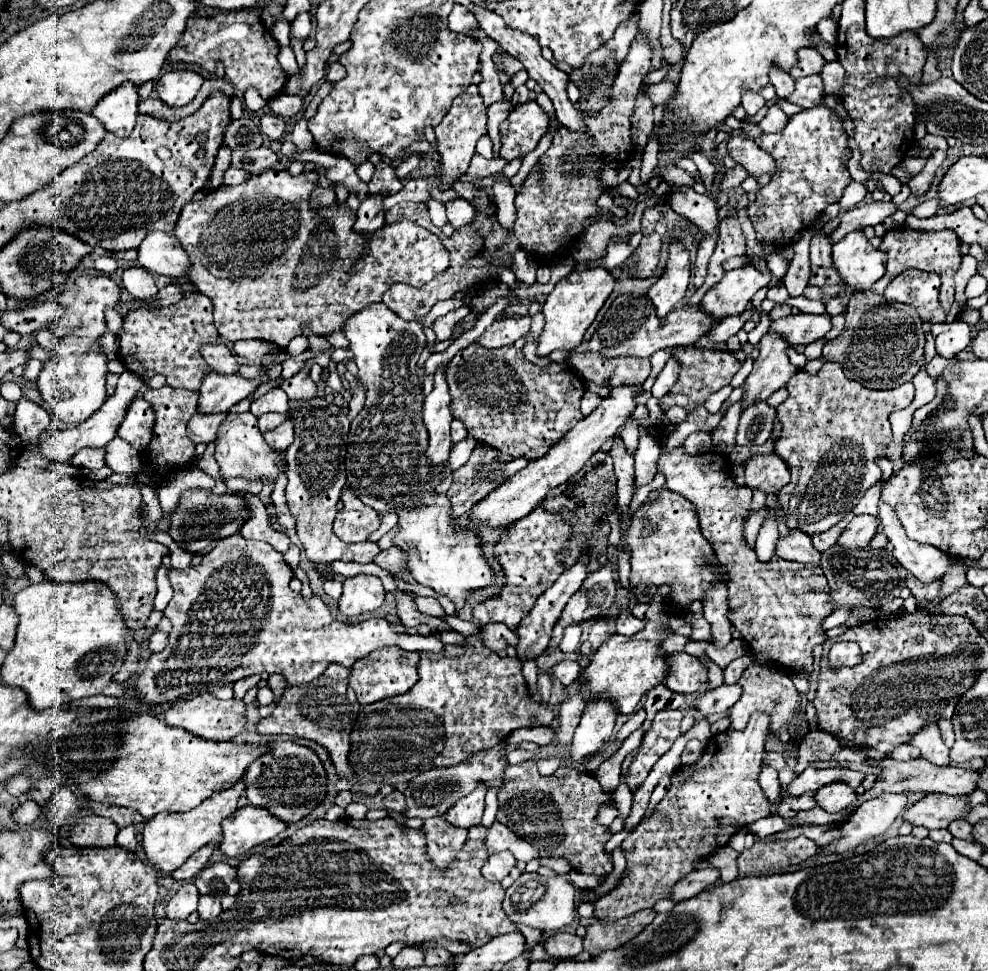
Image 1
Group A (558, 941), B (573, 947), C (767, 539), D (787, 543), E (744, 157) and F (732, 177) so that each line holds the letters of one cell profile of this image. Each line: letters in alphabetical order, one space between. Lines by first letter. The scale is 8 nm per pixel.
A B
C
D
E
F

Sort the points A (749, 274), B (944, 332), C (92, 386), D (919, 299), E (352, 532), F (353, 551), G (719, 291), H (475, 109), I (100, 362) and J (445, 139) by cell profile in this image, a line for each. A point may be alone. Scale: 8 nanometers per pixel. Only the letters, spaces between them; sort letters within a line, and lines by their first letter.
A G
B
C I
D
E
F
H J

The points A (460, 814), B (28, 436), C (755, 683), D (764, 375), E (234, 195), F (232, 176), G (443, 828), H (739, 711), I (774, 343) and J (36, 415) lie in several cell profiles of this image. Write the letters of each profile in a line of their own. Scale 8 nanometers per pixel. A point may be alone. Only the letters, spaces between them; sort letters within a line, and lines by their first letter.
A
B J
C H
D I
E
F
G

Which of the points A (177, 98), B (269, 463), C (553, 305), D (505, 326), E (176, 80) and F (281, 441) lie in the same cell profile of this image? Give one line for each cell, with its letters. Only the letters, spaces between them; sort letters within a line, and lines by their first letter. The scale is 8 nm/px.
A E
B
C
D
F

